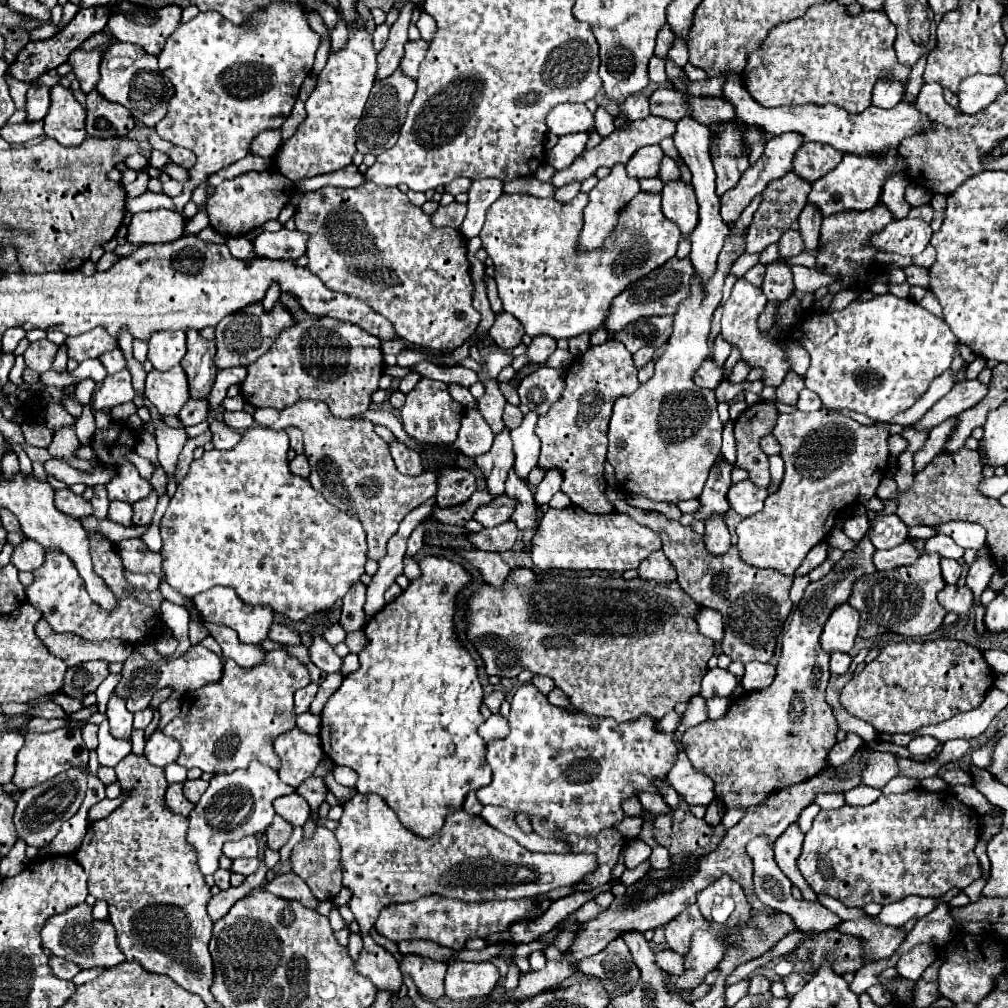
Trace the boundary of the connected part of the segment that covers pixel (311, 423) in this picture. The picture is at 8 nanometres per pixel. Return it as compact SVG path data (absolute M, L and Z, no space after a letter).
M298 400L284 410L258 408L254 420L260 426L280 430L282 424L294 424L304 434L304 454L310 462L310 484L336 508L360 518L366 540L368 558L382 560L386 542L398 530L406 512L418 508L436 494L436 474L432 470L420 476L406 476L394 468L388 444L374 432L374 424L362 418L342 420L330 414L328 406L318 400Z

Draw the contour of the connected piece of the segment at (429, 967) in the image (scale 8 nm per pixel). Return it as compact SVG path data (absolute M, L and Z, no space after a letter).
M402 954L400 962L402 976L410 976L420 994L430 998L440 998L444 994L446 968L446 962L438 962L420 954Z

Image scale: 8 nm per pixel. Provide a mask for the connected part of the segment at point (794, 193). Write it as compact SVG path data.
M788 172L784 178L778 178L766 186L762 192L762 202L754 212L754 220L746 232L746 252L762 252L766 246L778 242L782 234L798 220L798 214L806 206L806 196L810 194L810 182L802 180L796 172Z

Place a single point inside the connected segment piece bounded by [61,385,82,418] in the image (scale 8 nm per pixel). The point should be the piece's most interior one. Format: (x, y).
(68, 401)

